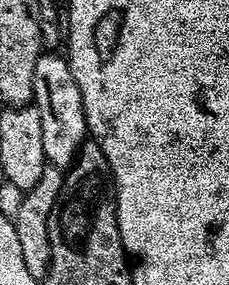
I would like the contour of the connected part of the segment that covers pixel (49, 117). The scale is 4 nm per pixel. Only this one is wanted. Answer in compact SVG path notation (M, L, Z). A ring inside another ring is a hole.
M42 53L38 57L38 65L34 65L32 97L34 106L38 109L38 117L42 117L42 149L49 164L67 169L72 166L80 147L84 144L88 126L78 81L74 81L74 73L67 58L63 54L56 54L60 53Z

